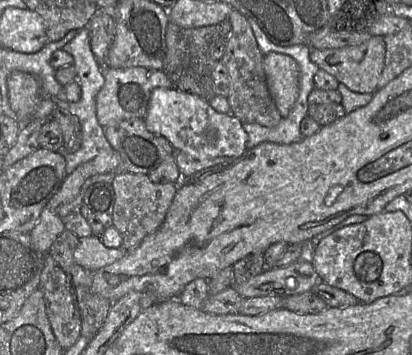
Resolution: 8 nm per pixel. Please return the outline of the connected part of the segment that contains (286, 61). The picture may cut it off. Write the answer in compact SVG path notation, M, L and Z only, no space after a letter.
M270 52L263 57L270 95L282 117L291 111L299 95L299 66L287 54Z

